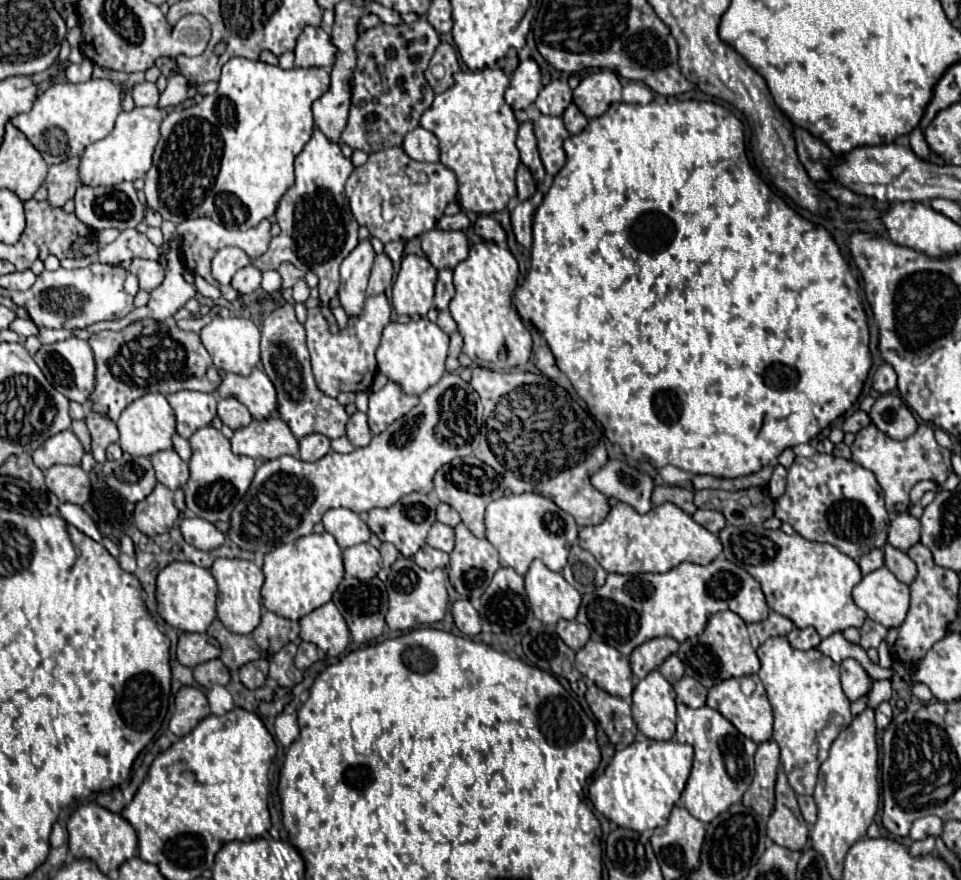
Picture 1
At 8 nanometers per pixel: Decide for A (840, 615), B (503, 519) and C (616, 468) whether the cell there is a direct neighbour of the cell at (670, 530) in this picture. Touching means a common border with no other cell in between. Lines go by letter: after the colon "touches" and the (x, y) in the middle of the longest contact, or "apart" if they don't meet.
A: touches (721, 544)
B: touches (577, 534)
C: touches (635, 509)

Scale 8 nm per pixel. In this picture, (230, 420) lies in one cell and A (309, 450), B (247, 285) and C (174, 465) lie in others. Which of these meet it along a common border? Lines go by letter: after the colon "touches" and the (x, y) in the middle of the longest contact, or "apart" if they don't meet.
A: apart
B: apart
C: apart

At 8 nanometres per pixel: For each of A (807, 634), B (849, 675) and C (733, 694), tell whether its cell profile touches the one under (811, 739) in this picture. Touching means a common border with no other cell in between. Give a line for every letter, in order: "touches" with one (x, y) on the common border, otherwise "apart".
A: touches (796, 647)
B: touches (841, 684)
C: touches (769, 703)

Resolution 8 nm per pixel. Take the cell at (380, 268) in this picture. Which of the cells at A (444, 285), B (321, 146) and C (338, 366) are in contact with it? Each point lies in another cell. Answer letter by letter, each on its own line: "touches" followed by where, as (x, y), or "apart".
A: apart
B: apart
C: touches (375, 295)

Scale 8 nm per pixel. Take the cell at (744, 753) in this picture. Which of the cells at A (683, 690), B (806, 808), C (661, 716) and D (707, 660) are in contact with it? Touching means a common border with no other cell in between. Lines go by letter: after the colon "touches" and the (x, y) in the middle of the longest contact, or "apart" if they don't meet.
A: touches (689, 706)
B: apart
C: touches (675, 720)
D: apart

